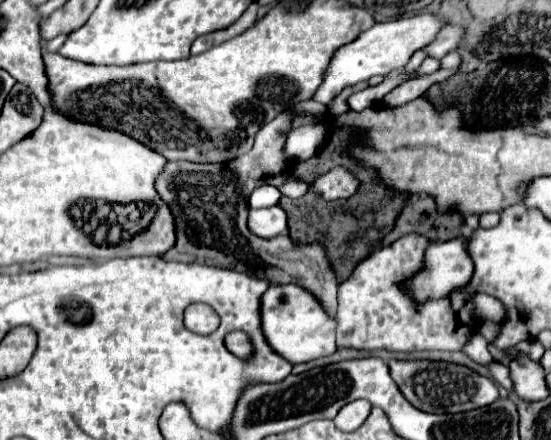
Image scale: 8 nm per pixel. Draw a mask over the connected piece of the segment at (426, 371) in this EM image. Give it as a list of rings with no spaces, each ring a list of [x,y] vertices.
[[[389,360],[391,378],[395,380],[401,394],[413,404],[415,408],[431,414],[457,414],[457,412],[469,412],[473,408],[489,406],[499,398],[499,390],[495,382],[487,376],[477,374],[475,370],[443,362],[443,360]]]

